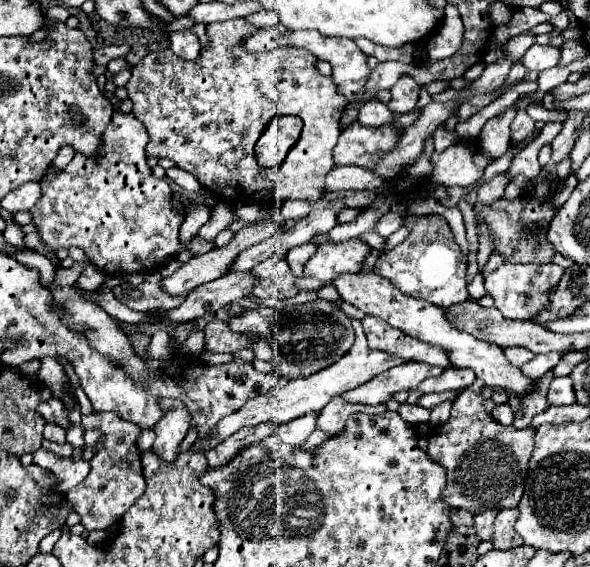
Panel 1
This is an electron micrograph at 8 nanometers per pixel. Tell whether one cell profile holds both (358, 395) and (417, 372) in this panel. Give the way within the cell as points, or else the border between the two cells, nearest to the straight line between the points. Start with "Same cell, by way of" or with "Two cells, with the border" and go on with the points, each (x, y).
Same cell, by way of (388, 387)

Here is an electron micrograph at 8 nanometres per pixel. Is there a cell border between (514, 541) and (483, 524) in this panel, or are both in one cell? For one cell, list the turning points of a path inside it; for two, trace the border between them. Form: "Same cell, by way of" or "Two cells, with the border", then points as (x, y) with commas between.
Two cells, with the border (491, 539), (492, 531), (494, 531), (493, 524), (495, 518), (497, 517), (498, 511)

